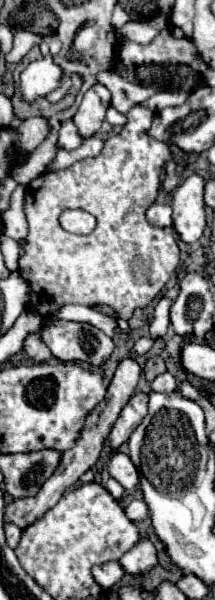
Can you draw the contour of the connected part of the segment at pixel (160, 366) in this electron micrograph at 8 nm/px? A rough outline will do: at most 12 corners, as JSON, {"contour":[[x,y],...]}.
{"contour":[[151,357],[145,365],[145,377],[151,383],[165,373],[165,361]]}

